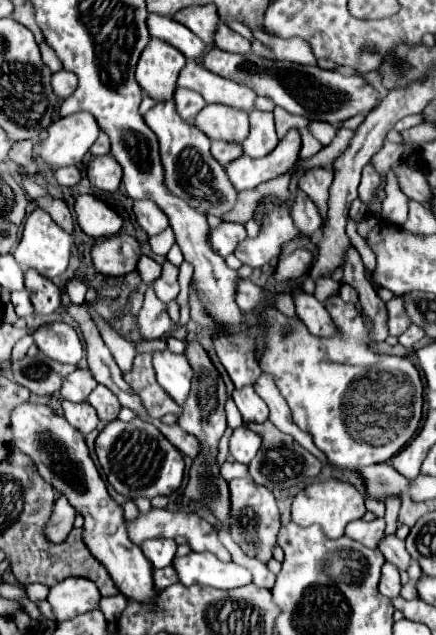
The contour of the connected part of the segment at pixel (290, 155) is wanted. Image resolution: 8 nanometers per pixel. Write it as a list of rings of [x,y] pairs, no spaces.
[[[289,129],[283,139],[279,139],[279,145],[265,157],[253,159],[253,157],[239,157],[227,167],[227,175],[231,183],[243,191],[243,189],[255,189],[259,183],[279,177],[281,173],[289,171],[293,163],[299,159],[301,149],[301,133],[299,129]]]

